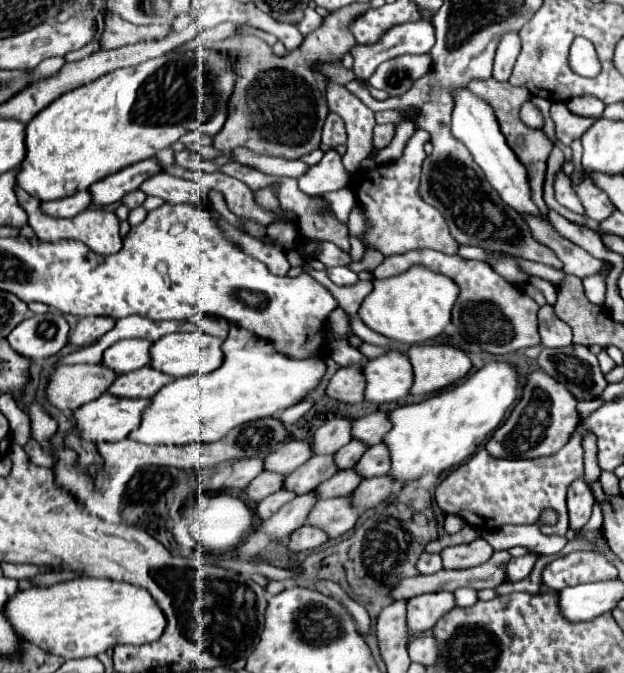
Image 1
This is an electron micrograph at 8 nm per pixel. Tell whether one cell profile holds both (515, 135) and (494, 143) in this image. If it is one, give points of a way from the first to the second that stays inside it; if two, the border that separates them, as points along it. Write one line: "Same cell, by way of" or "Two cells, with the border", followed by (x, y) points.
Two cells, with the border (473, 93), (481, 97), (481, 100), (490, 103), (494, 108), (500, 129), (510, 149), (514, 151), (520, 163), (526, 168), (531, 188)

